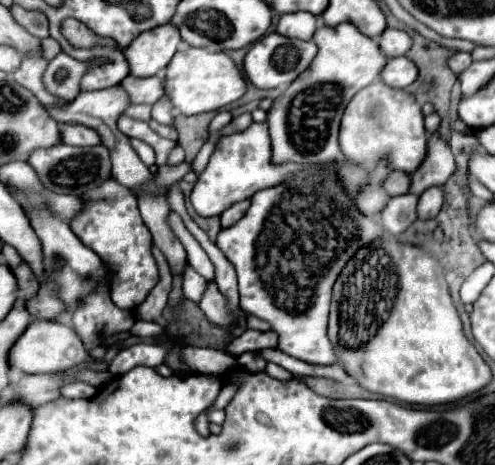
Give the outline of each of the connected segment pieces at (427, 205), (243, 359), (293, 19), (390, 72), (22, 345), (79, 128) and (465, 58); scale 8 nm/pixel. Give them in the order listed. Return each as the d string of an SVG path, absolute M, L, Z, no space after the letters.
M431 187L431 189L427 189L427 191L419 197L417 217L423 221L423 219L429 219L429 217L437 215L437 211L441 209L441 203L443 203L443 191L441 191L441 187Z
M243 353L243 355L239 355L237 361L247 371L265 371L265 365L267 365L267 361L257 357L255 353Z
M305 11L293 15L281 15L277 25L279 35L285 35L289 39L301 39L301 41L309 41L315 29L317 29L317 19Z
M391 57L381 69L381 81L395 89L405 89L417 79L417 67L407 57Z
M39 319L29 323L25 333L13 345L9 359L11 359L11 367L23 373L53 373L53 371L65 371L83 363L85 349L73 327L57 323L57 321Z
M61 125L61 141L65 145L75 145L75 147L99 145L101 135L85 125Z
M457 51L457 53L453 53L453 55L449 57L449 69L451 69L457 77L459 77L469 65L471 65L471 55L469 55L469 53Z

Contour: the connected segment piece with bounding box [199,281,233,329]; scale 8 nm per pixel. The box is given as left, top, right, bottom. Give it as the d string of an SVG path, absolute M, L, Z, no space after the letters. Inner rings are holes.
M207 281L205 293L203 293L201 301L199 301L199 307L201 307L201 311L207 315L209 321L213 321L213 323L217 323L217 325L221 325L221 327L225 327L225 329L233 327L231 315L229 315L227 307L225 307L225 299L223 299L223 295L219 293L215 281Z

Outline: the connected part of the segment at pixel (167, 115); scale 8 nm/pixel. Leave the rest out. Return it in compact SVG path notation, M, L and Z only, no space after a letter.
M167 97L161 99L161 103L153 105L153 119L159 121L159 123L165 123L165 125L171 125L173 123L173 117L171 117L171 105L167 101Z

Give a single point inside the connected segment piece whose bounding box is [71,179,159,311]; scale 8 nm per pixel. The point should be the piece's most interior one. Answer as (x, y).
(111, 224)

